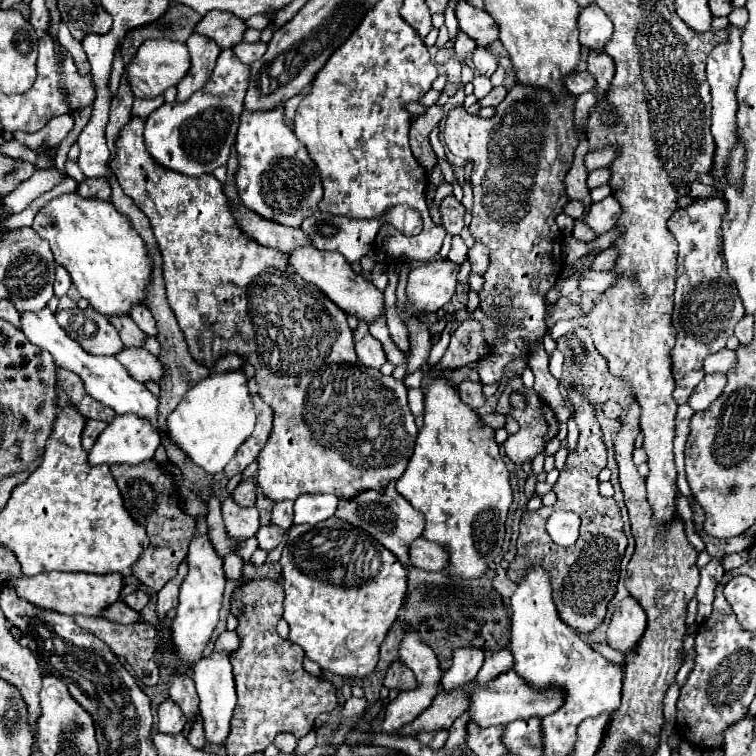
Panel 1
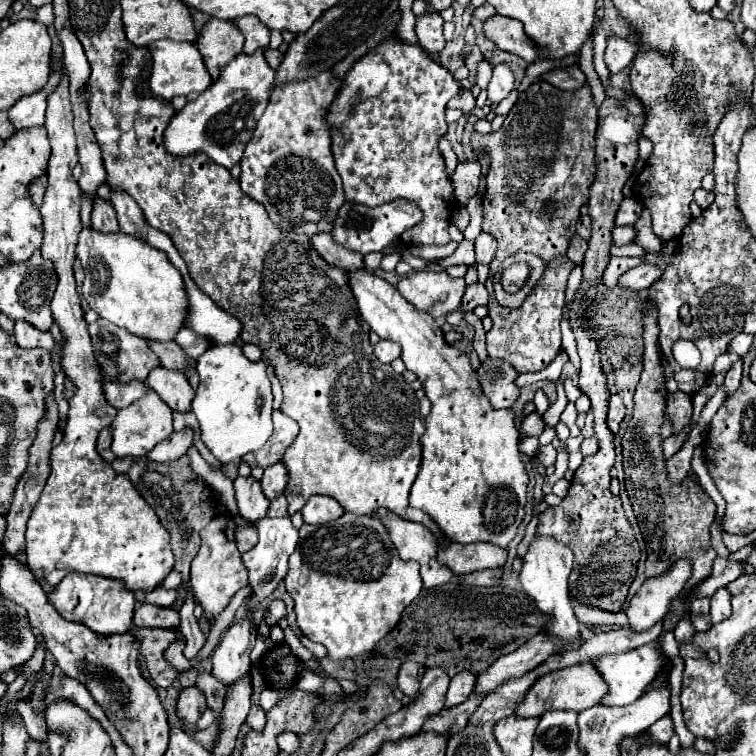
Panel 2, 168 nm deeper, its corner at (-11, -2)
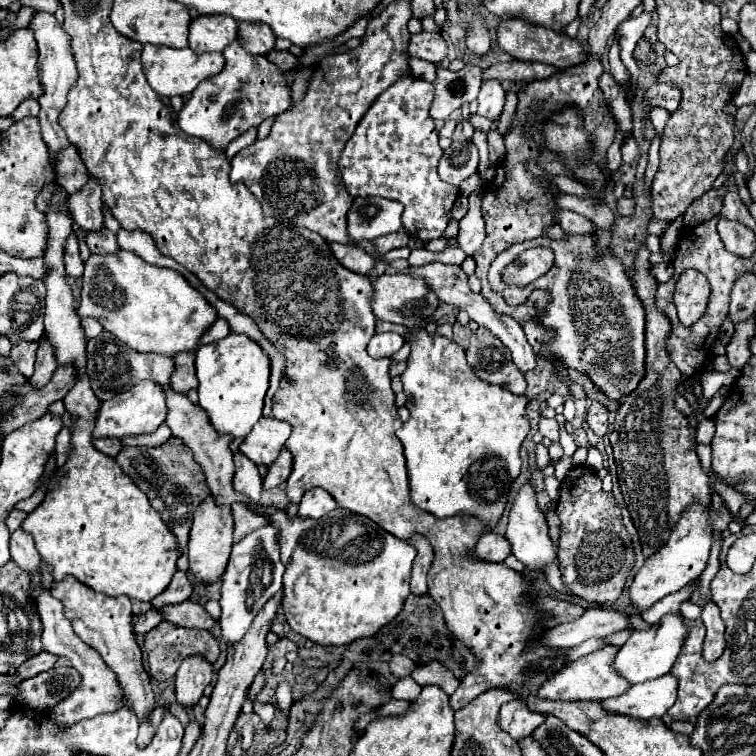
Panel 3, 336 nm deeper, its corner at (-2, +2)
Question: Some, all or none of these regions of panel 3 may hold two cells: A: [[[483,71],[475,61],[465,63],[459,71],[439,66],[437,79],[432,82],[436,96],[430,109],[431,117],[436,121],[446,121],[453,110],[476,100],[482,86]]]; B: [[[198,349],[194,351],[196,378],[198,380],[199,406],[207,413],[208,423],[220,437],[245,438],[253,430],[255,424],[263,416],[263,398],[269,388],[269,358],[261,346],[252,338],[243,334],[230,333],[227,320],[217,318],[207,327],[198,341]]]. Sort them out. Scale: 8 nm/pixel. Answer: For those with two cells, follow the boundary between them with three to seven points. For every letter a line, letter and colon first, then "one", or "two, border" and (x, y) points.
A: one
B: two, border (229, 332), (216, 341), (210, 341), (199, 346)

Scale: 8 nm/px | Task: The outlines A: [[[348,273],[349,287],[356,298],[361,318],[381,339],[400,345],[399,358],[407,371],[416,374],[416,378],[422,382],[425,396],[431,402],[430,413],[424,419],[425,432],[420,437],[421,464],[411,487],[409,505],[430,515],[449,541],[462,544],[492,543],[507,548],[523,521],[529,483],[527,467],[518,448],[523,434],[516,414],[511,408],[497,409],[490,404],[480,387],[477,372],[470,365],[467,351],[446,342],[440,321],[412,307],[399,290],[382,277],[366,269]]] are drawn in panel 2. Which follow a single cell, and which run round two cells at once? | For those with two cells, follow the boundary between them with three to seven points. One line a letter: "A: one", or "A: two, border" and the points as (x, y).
A: one

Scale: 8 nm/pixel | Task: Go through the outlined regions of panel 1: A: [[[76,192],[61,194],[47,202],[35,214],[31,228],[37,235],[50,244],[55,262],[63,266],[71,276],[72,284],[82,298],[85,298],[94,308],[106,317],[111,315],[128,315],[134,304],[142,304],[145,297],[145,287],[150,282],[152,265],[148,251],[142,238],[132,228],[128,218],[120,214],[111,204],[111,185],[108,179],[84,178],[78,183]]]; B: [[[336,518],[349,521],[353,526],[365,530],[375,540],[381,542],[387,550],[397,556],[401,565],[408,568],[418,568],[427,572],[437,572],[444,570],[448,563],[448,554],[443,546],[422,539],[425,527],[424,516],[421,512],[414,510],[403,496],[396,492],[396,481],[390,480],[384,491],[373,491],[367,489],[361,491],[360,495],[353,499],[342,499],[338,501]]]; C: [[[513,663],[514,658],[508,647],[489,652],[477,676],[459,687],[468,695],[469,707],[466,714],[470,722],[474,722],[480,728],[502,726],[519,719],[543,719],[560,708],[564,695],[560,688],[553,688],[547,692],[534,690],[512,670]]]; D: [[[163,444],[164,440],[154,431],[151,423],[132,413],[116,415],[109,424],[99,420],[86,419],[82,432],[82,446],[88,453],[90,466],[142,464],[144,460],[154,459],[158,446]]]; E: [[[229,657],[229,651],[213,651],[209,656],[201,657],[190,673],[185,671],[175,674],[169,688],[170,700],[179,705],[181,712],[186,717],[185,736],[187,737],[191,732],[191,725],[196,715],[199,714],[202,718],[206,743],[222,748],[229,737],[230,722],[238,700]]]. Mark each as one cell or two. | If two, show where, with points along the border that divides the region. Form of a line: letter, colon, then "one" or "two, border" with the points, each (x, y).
A: two, border (76, 192), (86, 198), (99, 198), (109, 201)
B: two, border (421, 537), (417, 537), (408, 547), (408, 560), (412, 566)
C: two, border (511, 669), (483, 682), (476, 681), (474, 678)
D: two, border (107, 424), (97, 436), (89, 452)
E: two, border (190, 672), (199, 700), (197, 704), (197, 711), (199, 713)

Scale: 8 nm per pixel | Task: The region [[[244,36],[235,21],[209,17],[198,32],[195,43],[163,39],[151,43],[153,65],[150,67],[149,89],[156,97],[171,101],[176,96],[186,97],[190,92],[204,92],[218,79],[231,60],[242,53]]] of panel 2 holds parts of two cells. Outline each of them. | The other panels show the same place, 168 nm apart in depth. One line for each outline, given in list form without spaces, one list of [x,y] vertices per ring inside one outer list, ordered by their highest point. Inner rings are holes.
[[[209,17],[198,32],[195,46],[213,81],[231,60],[242,53],[244,36],[235,21],[224,21]]]
[[[163,39],[152,42],[151,48],[153,65],[150,67],[148,81],[149,89],[156,97],[171,101],[176,96],[186,97],[190,92],[200,94],[212,85],[213,80],[195,43]]]

